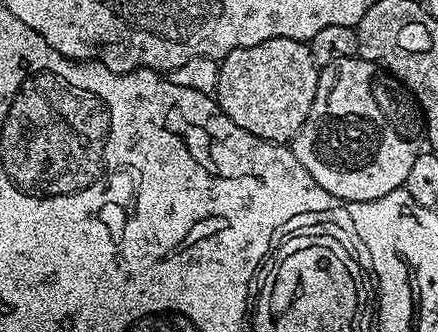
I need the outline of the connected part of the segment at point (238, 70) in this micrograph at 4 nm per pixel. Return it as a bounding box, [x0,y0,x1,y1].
[214,39,319,145]

